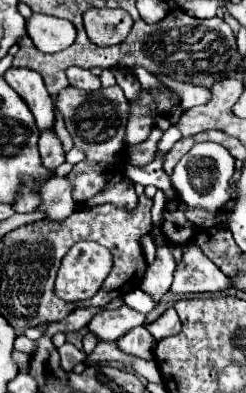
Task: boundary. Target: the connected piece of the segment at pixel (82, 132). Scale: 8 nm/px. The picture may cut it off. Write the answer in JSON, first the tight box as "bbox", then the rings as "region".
{"bbox":[56,86,130,202],"region":[[[68,86],[58,92],[56,96],[56,108],[62,112],[66,130],[70,132],[74,146],[86,152],[86,160],[74,166],[74,172],[70,176],[70,182],[74,184],[74,200],[86,202],[94,194],[98,194],[106,180],[106,170],[118,170],[118,166],[124,164],[124,146],[122,138],[126,134],[126,114],[128,114],[130,102],[126,100],[124,92],[118,86],[112,88],[98,88],[92,92],[78,90],[74,86]]]}

